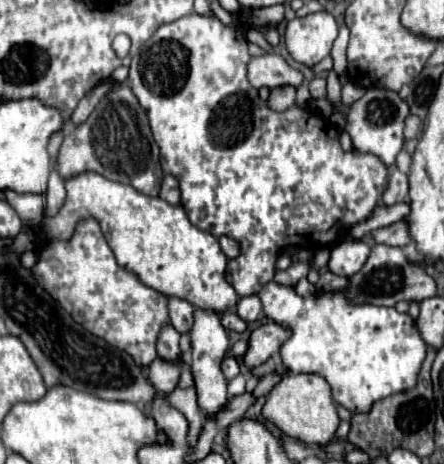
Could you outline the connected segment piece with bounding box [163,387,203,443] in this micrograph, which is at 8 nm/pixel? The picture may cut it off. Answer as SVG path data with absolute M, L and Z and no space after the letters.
M177 387L173 393L169 395L163 395L165 399L171 401L173 407L177 407L189 421L189 431L193 435L193 443L197 441L197 435L201 431L201 421L203 421L203 413L199 411L199 405L197 405L197 393L195 389L181 389Z

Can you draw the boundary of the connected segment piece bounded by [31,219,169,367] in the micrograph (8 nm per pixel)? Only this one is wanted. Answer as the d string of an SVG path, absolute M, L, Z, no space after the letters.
M85 219L77 225L75 235L71 241L43 241L39 245L39 263L31 269L37 283L55 299L61 303L61 307L89 333L105 339L109 345L129 353L133 361L143 367L149 365L157 357L157 335L163 325L169 323L167 313L167 297L139 281L139 277L123 267L117 265L115 255L111 253L111 247L107 245L101 227L95 219Z

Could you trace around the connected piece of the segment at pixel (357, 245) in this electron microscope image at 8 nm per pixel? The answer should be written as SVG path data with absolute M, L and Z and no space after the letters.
M345 241L339 243L333 251L331 251L331 259L329 259L329 269L335 275L341 277L351 277L355 275L367 261L371 247L363 241Z

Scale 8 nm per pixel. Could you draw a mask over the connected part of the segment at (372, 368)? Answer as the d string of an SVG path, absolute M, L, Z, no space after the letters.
M275 281L267 283L257 295L263 303L265 317L277 325L291 329L291 337L281 345L283 365L291 373L321 375L331 385L335 401L347 407L351 413L365 413L371 409L375 401L415 387L427 345L409 313L399 313L395 307L351 303L345 297L345 291L329 291L311 297L299 297L293 285L279 285Z

